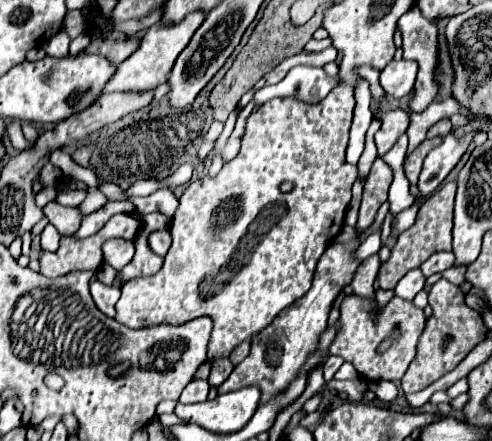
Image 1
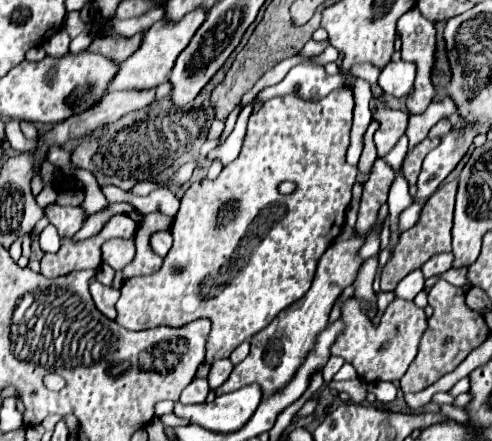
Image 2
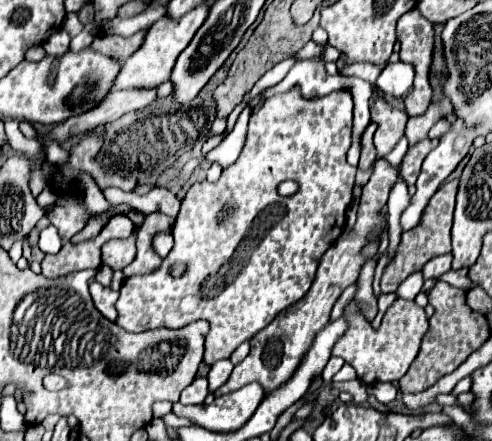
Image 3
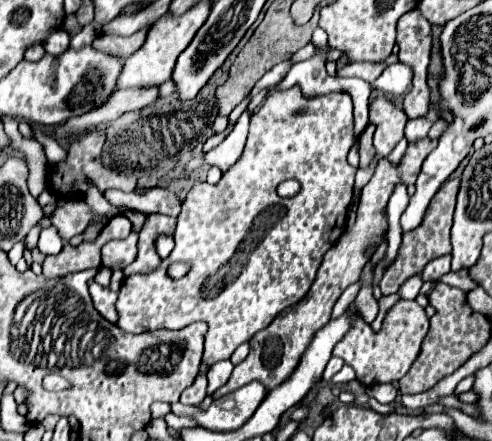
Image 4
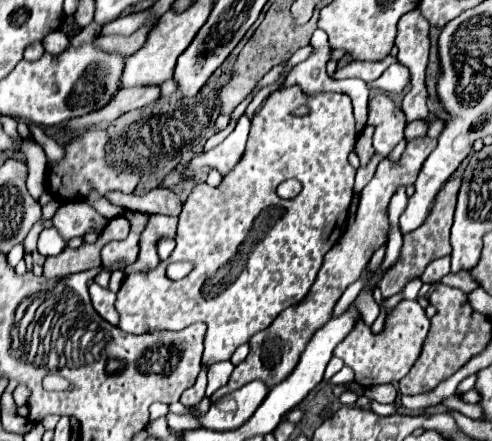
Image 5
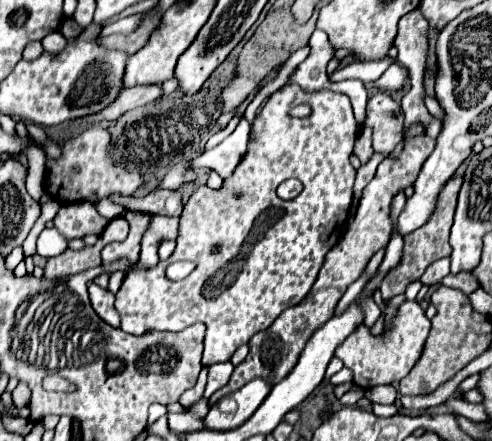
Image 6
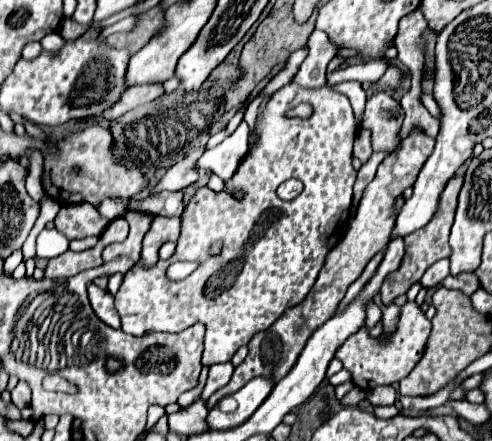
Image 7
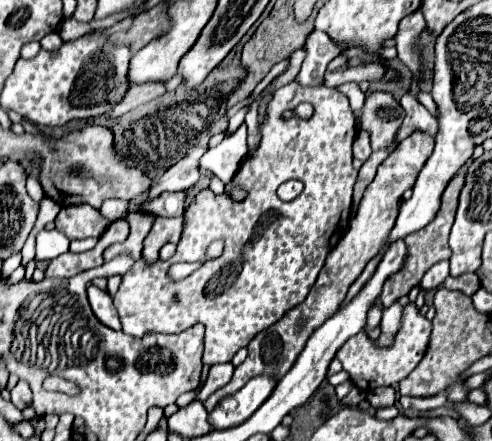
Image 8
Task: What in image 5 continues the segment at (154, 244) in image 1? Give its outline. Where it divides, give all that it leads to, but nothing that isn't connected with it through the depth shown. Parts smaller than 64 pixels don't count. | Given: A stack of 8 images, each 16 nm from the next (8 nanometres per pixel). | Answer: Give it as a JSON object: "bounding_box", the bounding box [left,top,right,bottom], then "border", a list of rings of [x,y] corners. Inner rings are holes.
{"bounding_box":[157,238,175,260],"border":[[[161,238],[157,245],[157,252],[161,260],[167,259],[175,248],[175,241],[169,238]]]}

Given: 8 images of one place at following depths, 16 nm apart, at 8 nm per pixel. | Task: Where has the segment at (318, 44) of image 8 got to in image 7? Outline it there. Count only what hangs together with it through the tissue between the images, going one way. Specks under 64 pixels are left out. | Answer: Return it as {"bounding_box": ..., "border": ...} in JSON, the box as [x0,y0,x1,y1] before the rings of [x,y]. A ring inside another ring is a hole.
{"bounding_box":[294,29,340,88],"border":[[[315,29],[308,38],[308,56],[302,62],[298,74],[294,76],[294,82],[298,82],[304,88],[320,88],[326,86],[326,66],[332,60],[340,48],[328,40],[328,34]]]}

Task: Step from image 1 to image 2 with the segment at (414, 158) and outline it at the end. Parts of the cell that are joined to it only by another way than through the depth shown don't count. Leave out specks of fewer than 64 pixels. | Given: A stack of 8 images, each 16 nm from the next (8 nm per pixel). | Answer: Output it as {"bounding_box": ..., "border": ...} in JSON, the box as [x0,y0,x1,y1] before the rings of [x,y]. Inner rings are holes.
{"bounding_box":[402,138,438,186],"border":[[[434,138],[434,140],[422,140],[420,144],[416,144],[416,148],[408,150],[408,154],[404,158],[404,164],[402,164],[402,174],[404,174],[404,178],[408,180],[410,186],[416,184],[416,178],[418,178],[420,168],[422,168],[422,160],[436,146],[438,146],[438,138]]]}

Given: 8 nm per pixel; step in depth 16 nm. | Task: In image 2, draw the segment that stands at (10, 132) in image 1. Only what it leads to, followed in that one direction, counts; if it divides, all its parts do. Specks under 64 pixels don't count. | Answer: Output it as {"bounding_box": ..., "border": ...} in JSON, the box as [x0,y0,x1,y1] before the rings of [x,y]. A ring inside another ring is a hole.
{"bounding_box":[6,120,38,156],"border":[[[6,120],[6,138],[18,154],[30,154],[32,156],[32,152],[36,152],[36,148],[38,148],[38,140],[26,140],[24,134],[20,132],[18,124],[20,124],[18,120]]]}

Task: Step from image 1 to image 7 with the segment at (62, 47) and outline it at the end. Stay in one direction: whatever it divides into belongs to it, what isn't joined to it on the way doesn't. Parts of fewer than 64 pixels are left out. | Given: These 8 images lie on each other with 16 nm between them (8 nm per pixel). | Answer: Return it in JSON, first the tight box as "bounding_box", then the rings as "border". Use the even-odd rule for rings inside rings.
{"bounding_box":[40,32,64,52],"border":[[[50,32],[48,36],[44,36],[44,40],[40,42],[44,50],[48,52],[58,52],[62,46],[64,46],[64,38],[58,34],[58,32]]]}

